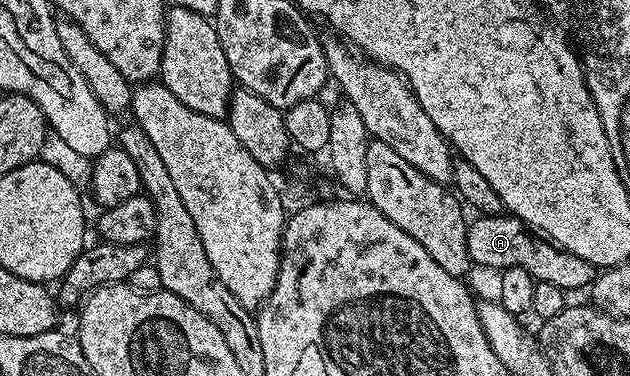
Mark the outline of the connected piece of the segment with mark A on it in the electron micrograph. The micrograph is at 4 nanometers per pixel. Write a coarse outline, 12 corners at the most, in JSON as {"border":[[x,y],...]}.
{"border":[[508,212],[468,223],[474,267],[523,268],[566,292],[592,287],[590,262]]}

